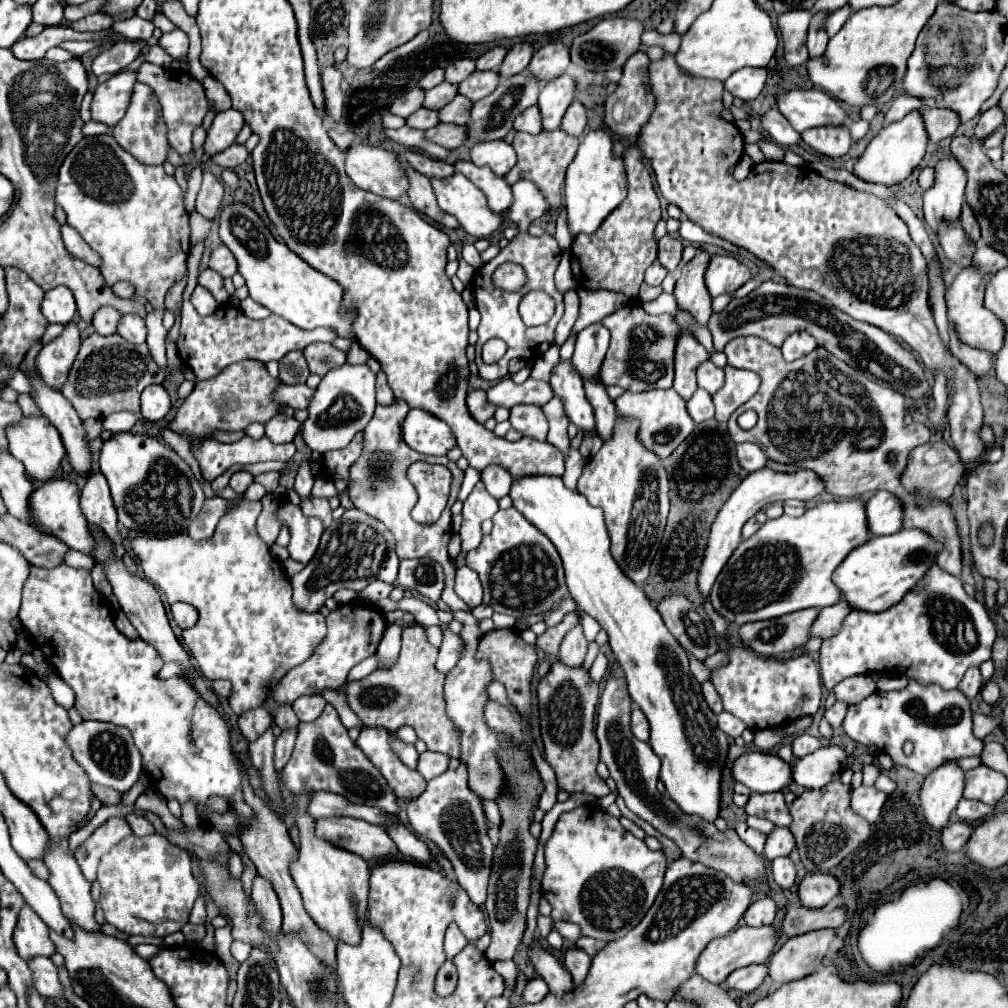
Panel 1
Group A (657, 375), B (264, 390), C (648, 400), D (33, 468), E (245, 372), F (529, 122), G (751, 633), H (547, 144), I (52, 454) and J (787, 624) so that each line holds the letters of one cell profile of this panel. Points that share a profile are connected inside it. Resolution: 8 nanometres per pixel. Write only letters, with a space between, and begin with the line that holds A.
A
B E
C
D I
F
G J
H

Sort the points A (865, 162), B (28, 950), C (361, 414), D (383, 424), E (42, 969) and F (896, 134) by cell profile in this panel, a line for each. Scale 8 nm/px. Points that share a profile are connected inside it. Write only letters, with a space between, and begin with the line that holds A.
A F
B
C
D
E

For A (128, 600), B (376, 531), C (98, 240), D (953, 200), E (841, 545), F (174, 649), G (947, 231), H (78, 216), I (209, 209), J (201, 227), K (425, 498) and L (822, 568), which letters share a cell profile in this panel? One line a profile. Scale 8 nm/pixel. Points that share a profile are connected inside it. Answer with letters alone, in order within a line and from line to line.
A F
B
C H
D
E L
G
I
J
K

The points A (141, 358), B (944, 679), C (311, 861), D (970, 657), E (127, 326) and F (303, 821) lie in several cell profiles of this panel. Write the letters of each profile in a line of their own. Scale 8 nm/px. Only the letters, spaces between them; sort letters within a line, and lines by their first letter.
A
B D
C F
E

